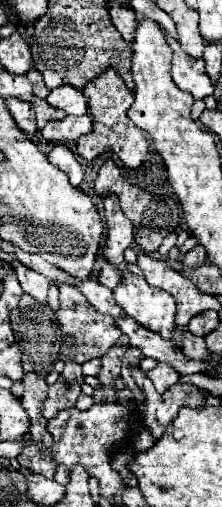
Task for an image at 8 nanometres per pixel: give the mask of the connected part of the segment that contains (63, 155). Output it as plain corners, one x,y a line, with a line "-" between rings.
54,145
52,151
50,151
50,155
48,155
48,161
52,161
52,165
56,165
58,169
62,169
68,175
68,179
70,179
70,183
74,187
78,187
82,183
82,175
84,175
82,165
78,163
76,155
68,147

